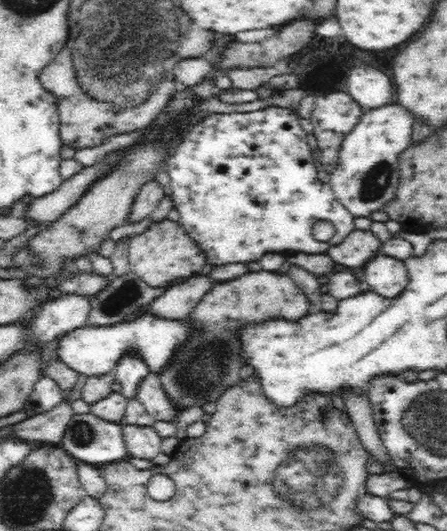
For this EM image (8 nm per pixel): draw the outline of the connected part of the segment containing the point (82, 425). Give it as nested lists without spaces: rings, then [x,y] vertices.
[[[90,412],[74,414],[68,422],[62,441],[57,446],[73,456],[80,464],[120,462],[130,458],[123,438],[123,427],[124,424],[100,419]]]

